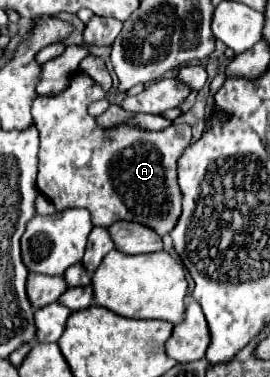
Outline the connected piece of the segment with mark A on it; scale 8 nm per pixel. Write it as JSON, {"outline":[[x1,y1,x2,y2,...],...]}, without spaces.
{"outline":[[75,71,71,75,71,85,55,95,55,97,39,97,33,103,33,121,41,135,39,145,39,177,37,187,39,191,55,205,57,211,65,209,87,209,91,213,93,227,109,227,115,221,135,221,145,227,151,227,159,237,173,231,181,215,181,201,183,193,177,183,177,161,183,151,191,143,191,125,173,121,163,131,139,131,129,127,119,127,107,135,107,129,95,125,95,119,87,113,87,105,105,97,103,89,89,79]]}

